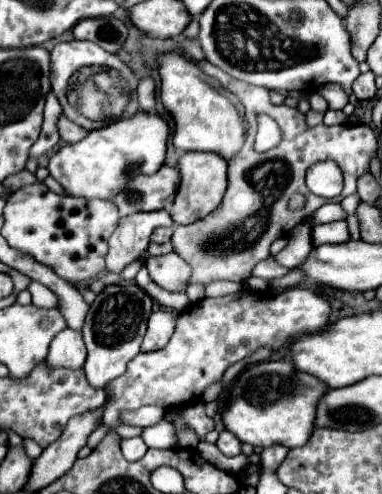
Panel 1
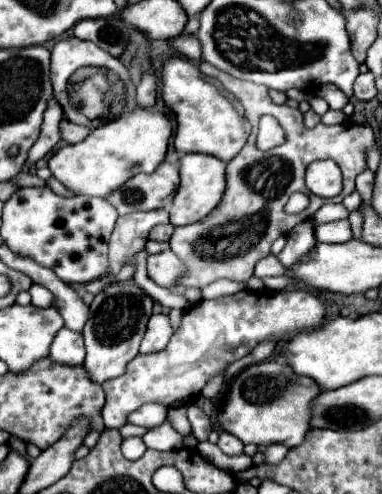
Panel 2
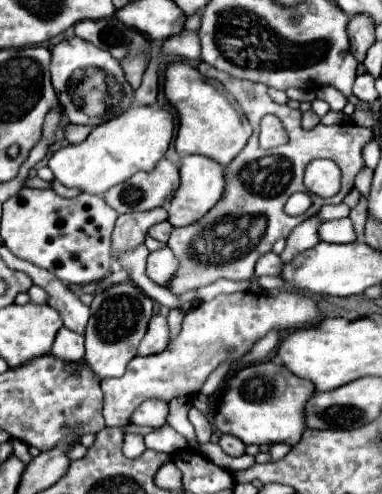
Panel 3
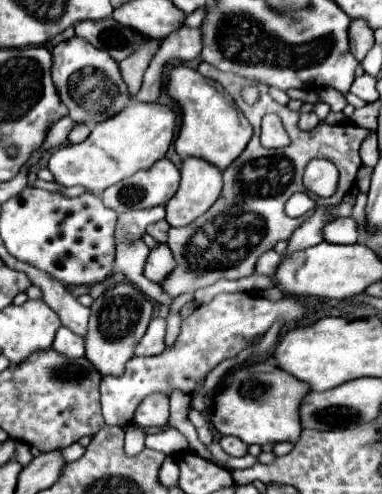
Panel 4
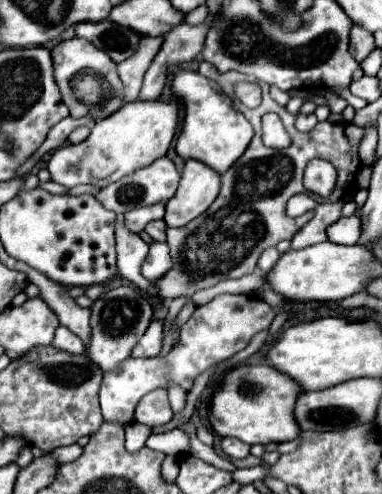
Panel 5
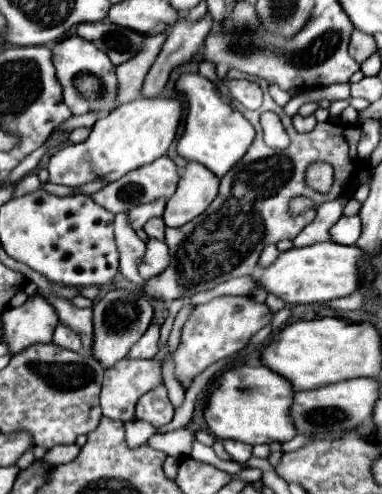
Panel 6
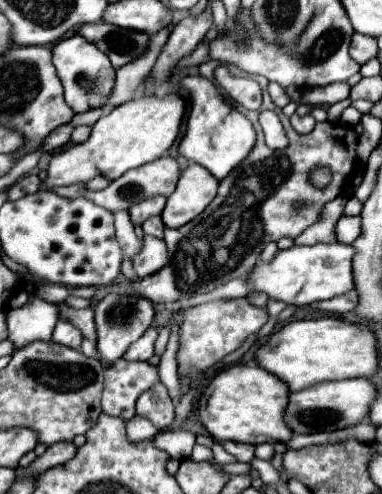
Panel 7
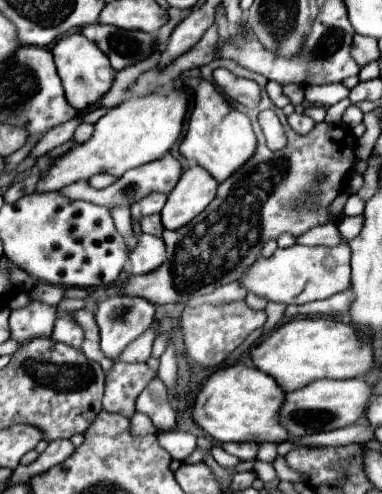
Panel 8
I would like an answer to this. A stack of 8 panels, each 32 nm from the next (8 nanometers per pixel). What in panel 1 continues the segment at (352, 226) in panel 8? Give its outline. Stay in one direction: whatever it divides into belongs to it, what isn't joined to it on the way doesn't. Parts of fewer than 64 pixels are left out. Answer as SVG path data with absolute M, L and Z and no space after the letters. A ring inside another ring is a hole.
M338 220L338 222L328 222L328 224L318 224L312 228L312 240L314 240L314 246L348 242L350 240L348 222Z

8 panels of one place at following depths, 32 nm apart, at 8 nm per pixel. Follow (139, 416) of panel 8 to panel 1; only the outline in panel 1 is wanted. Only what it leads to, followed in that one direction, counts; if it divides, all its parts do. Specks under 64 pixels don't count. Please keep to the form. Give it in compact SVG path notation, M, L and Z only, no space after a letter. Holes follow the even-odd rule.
M128 438L128 440L122 440L122 454L126 460L140 460L144 454L146 454L148 446L144 444L142 438Z

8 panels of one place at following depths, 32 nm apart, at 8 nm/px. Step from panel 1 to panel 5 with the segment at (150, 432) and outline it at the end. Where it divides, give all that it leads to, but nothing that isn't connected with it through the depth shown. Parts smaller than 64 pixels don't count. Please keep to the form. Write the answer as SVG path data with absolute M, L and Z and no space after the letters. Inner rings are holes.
M176 428L176 430L164 432L164 434L152 434L146 440L146 446L154 448L154 450L160 450L168 456L180 458L180 456L190 454L190 436L184 430Z

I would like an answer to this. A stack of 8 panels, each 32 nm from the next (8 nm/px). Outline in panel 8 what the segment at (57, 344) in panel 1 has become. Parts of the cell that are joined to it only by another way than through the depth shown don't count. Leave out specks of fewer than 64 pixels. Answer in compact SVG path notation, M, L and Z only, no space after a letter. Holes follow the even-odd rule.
M64 314L64 316L56 318L54 330L52 330L52 338L58 340L58 342L70 344L74 348L80 348L84 332L82 332L80 324L76 324L76 318L72 314Z

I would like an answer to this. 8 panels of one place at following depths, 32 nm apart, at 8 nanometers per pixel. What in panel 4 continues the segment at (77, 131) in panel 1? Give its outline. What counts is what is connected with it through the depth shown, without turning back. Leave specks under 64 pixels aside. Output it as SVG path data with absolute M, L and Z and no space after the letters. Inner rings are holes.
M78 124L78 126L68 134L68 140L70 140L70 144L78 144L78 142L82 142L84 138L88 138L88 134L90 134L90 126Z

